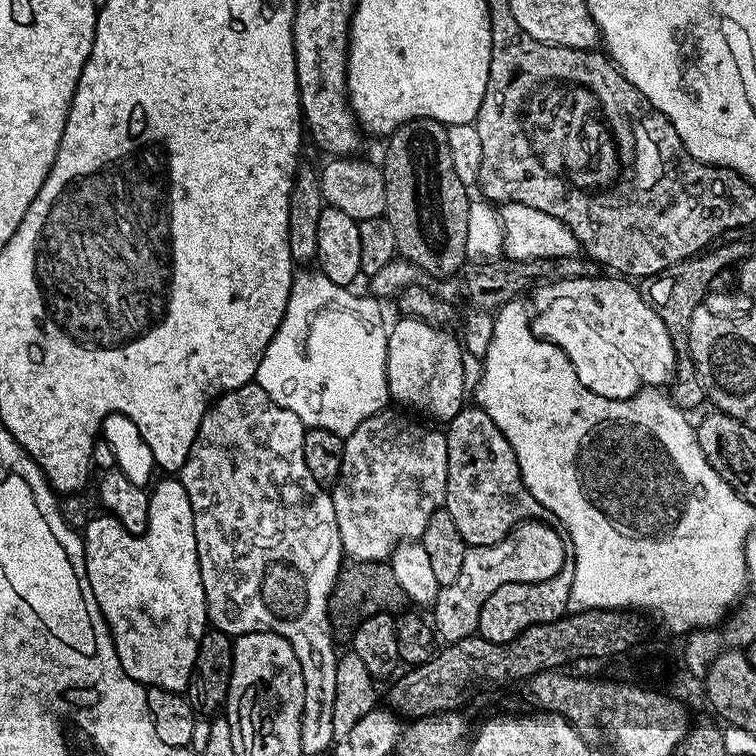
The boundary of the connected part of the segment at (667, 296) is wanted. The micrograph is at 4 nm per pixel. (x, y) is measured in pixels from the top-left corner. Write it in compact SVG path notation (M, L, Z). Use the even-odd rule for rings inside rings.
M732 240L729 244L721 243L721 248L713 247L705 251L699 258L683 260L674 266L670 266L666 274L651 277L648 285L643 285L642 291L645 300L651 304L652 309L666 322L666 330L672 339L672 345L676 351L676 375L671 381L670 399L672 403L685 410L696 408L705 403L706 397L704 387L696 373L696 367L692 361L692 355L688 349L688 335L690 334L690 318L694 318L694 310L704 303L704 296L707 294L708 284L716 275L731 269L732 264L744 260L755 247L753 241ZM713 251L713 252L712 252ZM701 259L701 260L700 260Z

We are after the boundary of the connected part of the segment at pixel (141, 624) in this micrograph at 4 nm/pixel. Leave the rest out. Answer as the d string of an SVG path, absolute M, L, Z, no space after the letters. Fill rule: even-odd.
M179 478L164 479L168 480L158 481L156 489L151 489L148 529L142 536L132 536L115 515L101 514L82 529L82 539L90 590L94 590L94 598L108 624L122 670L148 688L183 693L194 670L198 642L202 642L202 634L209 627L208 607L194 538L190 498Z

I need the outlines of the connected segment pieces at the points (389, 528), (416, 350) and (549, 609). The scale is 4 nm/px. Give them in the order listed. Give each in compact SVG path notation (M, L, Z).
M375 412L346 437L342 470L330 488L334 518L338 518L340 541L345 553L356 562L387 561L397 544L403 544L405 540L419 541L426 530L426 522L430 522L434 513L444 508L448 477L446 435L441 429L440 432L436 429L439 427L427 423L415 424L414 421L399 416L404 414L396 412Z
M407 318L397 319L397 324L394 323L388 329L388 349L386 350L386 378L388 379L388 395L391 397L393 401L397 400L398 403L401 404L399 407L401 409L404 408L413 408L416 412L421 412L424 417L432 422L440 422L436 420L441 420L441 422L447 422L449 420L453 420L460 409L465 407L466 400L464 400L464 359L466 359L466 353L462 347L461 341L459 339L456 340L454 337L448 333L448 330L444 328L435 328L434 326L430 326L426 322L418 322L417 320L409 320Z
M565 543L562 570L558 570L554 578L537 584L507 584L494 590L494 594L486 598L486 606L482 606L478 635L490 642L510 642L510 638L522 634L522 630L530 626L538 626L560 619L569 611L568 599L570 590L574 586L575 565L574 546Z

